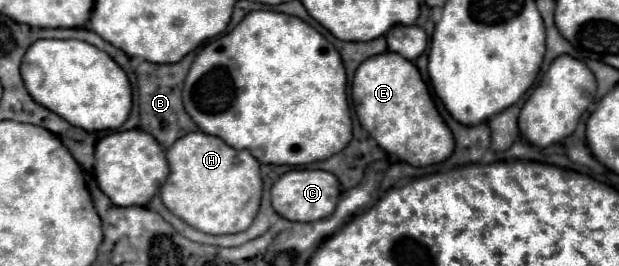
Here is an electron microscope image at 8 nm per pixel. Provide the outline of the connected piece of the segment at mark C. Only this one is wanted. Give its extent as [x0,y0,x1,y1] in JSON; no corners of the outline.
[270,169,340,221]

